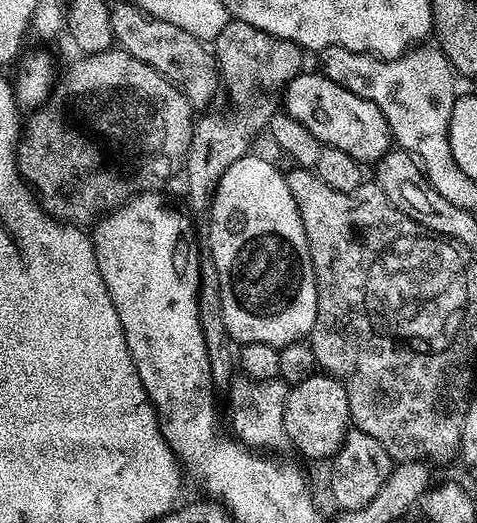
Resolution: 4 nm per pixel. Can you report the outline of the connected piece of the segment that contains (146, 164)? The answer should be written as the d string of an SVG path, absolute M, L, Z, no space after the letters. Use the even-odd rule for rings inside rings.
M110 49L103 53L94 55L81 55L69 67L65 79L58 78L52 91L49 92L48 99L32 112L29 120L24 120L23 130L19 135L17 145L17 167L21 178L29 185L34 195L40 202L40 207L49 216L50 220L62 219L65 225L72 225L77 229L85 229L96 224L103 213L108 213L114 207L119 207L123 203L128 203L134 195L142 193L153 193L161 187L173 174L182 170L183 164L188 157L188 147L191 145L191 137L195 122L193 107L190 96L178 84L173 83L167 76L162 75L157 68L139 61L139 57L131 57L127 52L120 49ZM76 175L82 175L89 179L89 187L77 187Z

